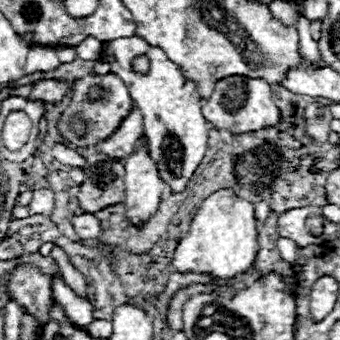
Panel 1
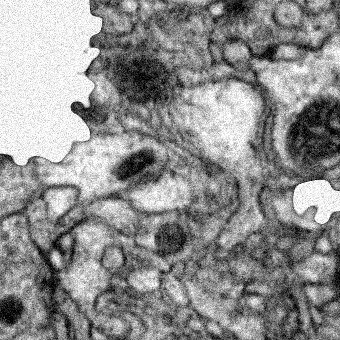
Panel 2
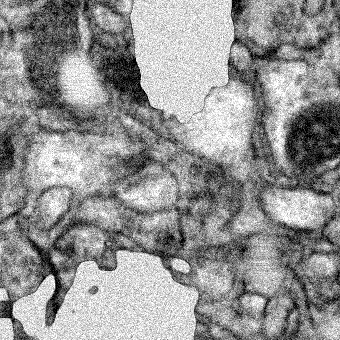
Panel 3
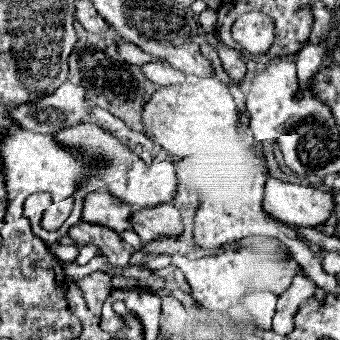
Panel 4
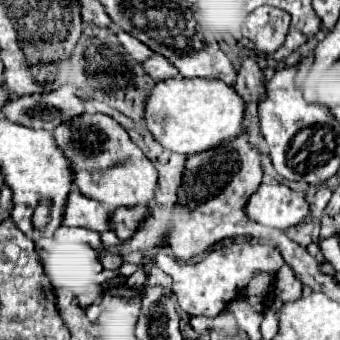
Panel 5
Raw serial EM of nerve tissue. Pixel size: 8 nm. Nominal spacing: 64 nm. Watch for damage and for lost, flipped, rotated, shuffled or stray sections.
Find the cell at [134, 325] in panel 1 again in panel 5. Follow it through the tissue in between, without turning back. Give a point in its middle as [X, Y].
[274, 206]

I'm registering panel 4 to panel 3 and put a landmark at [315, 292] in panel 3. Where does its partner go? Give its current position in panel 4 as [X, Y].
[326, 289]

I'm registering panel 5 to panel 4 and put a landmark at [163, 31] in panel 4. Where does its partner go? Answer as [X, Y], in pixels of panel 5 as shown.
[174, 28]

